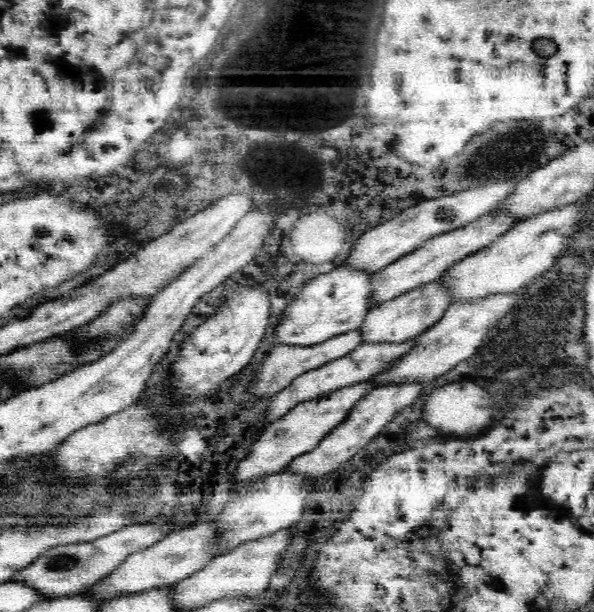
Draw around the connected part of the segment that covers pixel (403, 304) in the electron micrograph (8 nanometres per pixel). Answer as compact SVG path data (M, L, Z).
M441 278L428 282L420 288L414 288L402 296L396 296L390 302L384 302L376 308L370 309L361 326L364 343L404 343L410 338L420 336L432 324L436 324L445 314L445 310L452 305L451 292Z

